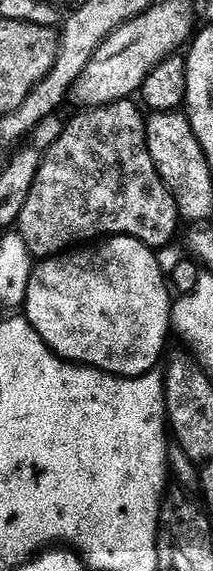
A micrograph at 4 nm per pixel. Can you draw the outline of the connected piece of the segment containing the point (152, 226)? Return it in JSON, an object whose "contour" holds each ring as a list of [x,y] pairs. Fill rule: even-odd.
{"contour":[[[133,98],[121,99],[103,107],[79,110],[79,115],[63,126],[60,137],[46,150],[40,173],[32,181],[32,193],[28,193],[16,224],[16,234],[24,237],[24,245],[28,245],[35,260],[49,259],[51,255],[116,235],[139,239],[151,249],[166,247],[173,241],[180,224],[178,206],[152,161],[152,153],[148,153],[147,116],[134,102]]]}

